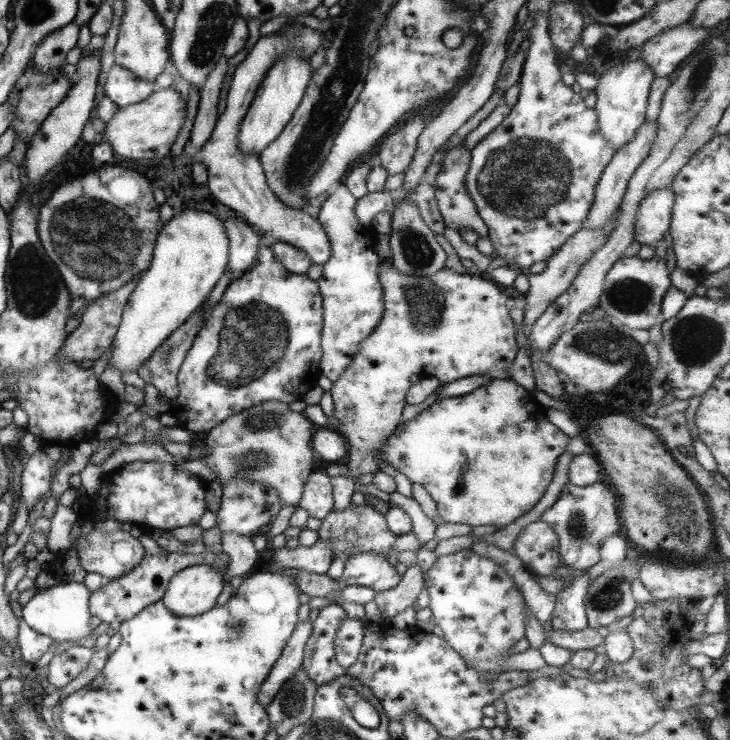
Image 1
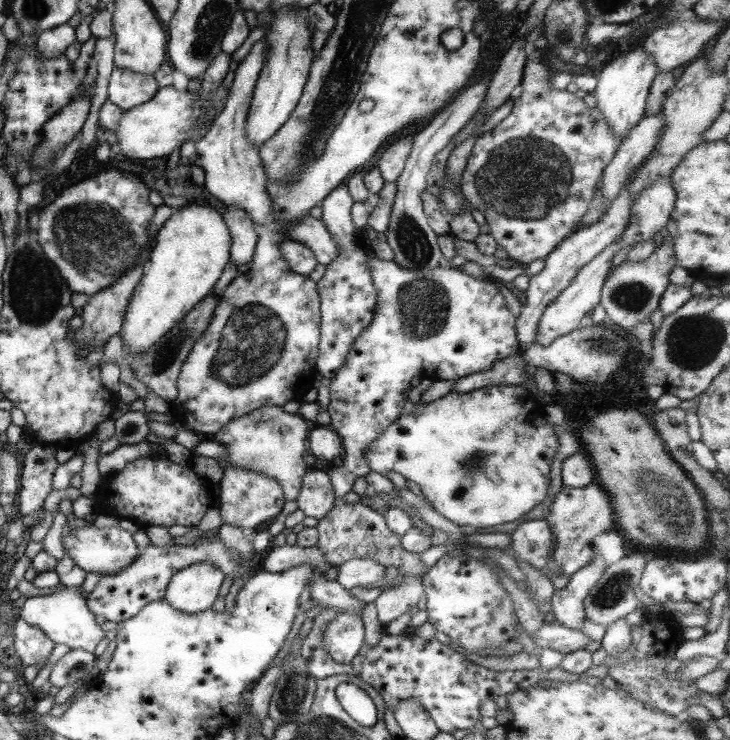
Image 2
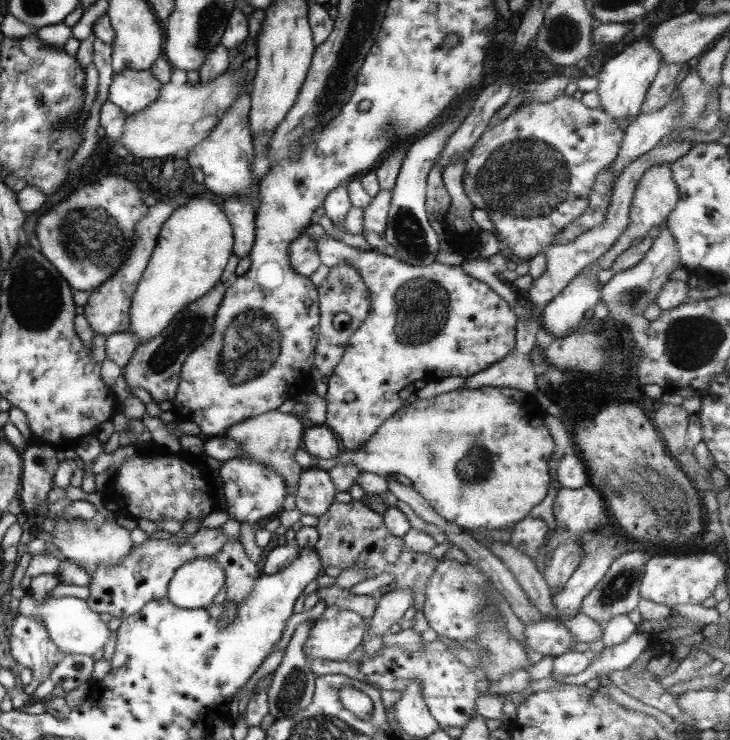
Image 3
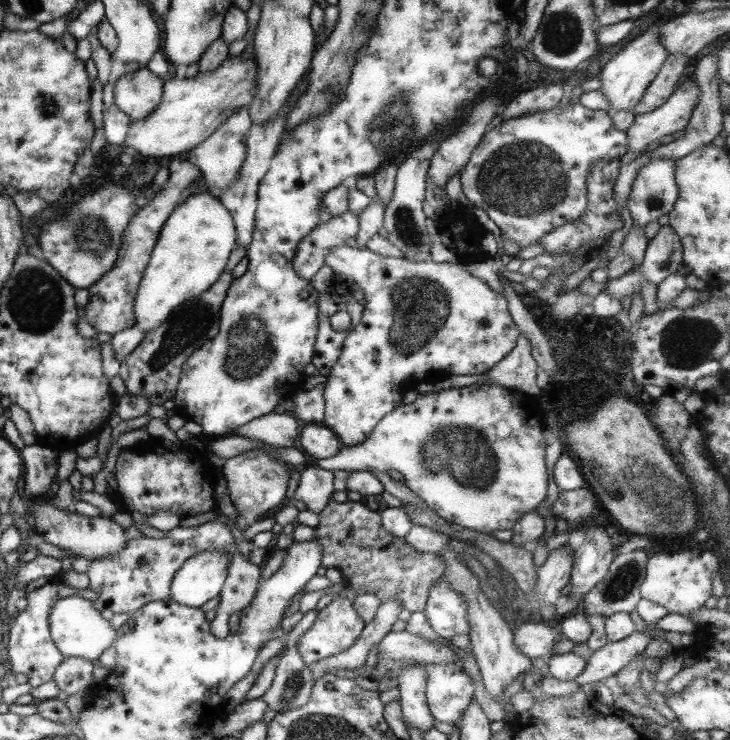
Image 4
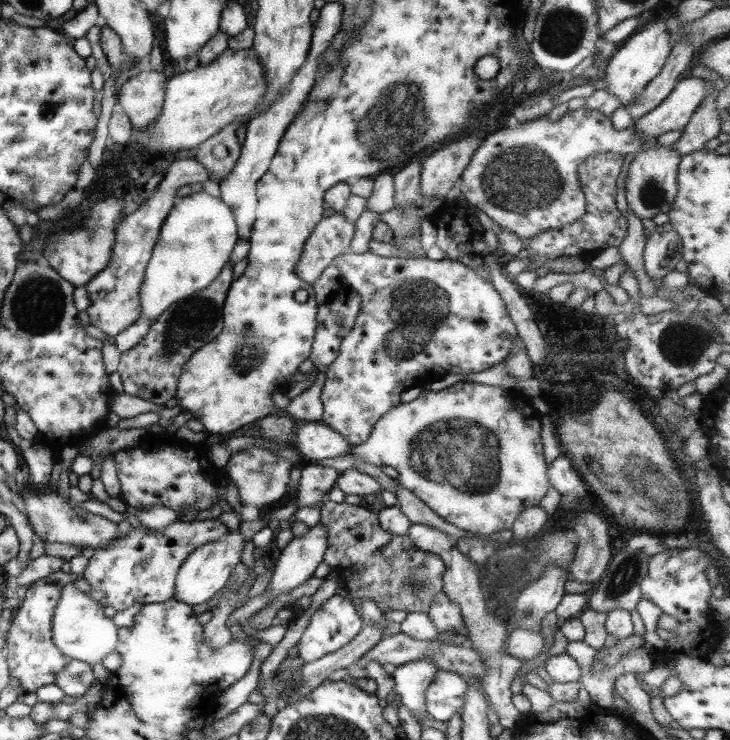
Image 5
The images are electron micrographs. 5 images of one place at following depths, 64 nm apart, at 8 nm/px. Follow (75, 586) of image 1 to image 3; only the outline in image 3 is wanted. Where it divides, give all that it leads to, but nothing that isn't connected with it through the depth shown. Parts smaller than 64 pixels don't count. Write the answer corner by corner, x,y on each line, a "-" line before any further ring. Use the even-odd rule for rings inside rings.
25,594
18,600
17,614
27,615
32,611
37,612
37,616
43,621
47,629
49,638
53,644
64,652
64,654
84,654
85,656
93,656
99,648
107,642
109,634
111,634
107,623
99,619
99,615
92,610
89,610
87,603
83,599
77,597
61,597
53,598
39,603
39,605
32,605
34,600
29,594

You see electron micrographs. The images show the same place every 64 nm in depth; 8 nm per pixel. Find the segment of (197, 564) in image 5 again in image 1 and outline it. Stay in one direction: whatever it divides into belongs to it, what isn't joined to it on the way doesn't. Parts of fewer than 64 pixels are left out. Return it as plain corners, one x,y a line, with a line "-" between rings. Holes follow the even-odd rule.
188,566
171,577
161,602
176,615
203,614
215,606
222,586
222,576
212,566

